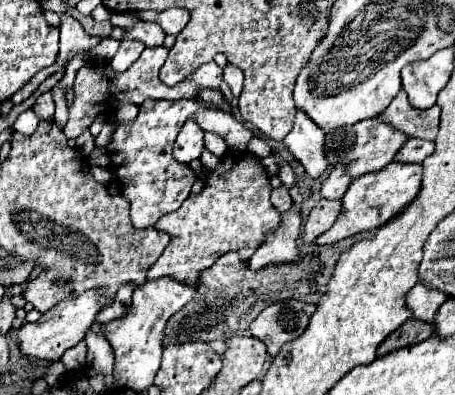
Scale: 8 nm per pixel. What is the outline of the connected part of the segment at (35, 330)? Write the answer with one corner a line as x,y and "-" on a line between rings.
96,288
96,290
90,290
90,292
84,292
82,296
78,298
70,298
70,300
62,300
62,304
56,304
54,308
50,308
50,312
44,312
40,316
40,320
36,322
26,322
20,330
18,330
18,344
20,344
20,350
26,354
26,356
34,356
34,358
40,358
40,360
60,360
60,356
76,346
80,340
84,340
84,334
90,330
90,324
94,322
96,314
102,310
100,306
100,296
102,296
102,290

